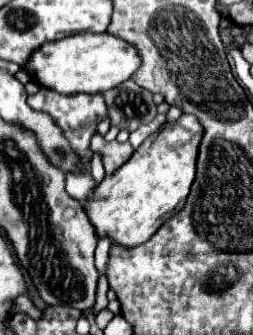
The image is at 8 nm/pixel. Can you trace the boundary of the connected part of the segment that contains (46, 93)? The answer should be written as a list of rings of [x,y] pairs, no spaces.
[[[41,87],[35,95],[29,95],[27,101],[33,109],[49,113],[53,117],[55,125],[59,125],[61,131],[65,133],[65,137],[69,137],[69,141],[73,143],[73,149],[77,149],[77,153],[85,153],[85,157],[89,157],[89,159],[93,157],[93,151],[89,149],[89,141],[97,133],[97,125],[107,117],[107,105],[103,101],[103,95],[85,95],[85,93],[63,95],[53,89]]]

